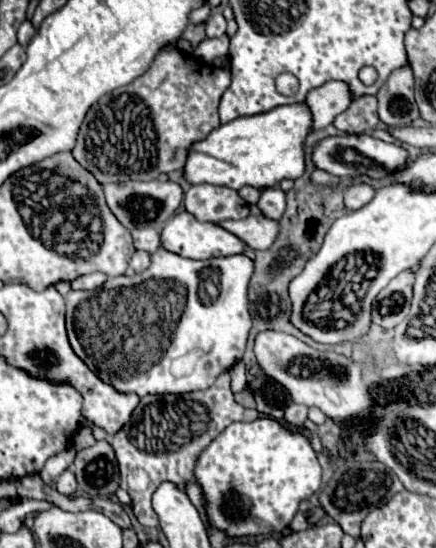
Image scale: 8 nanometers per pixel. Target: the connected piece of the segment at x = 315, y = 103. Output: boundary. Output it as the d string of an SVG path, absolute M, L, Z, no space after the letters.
M327 81L325 85L309 91L303 103L311 111L313 129L321 131L351 105L351 95L343 81Z

